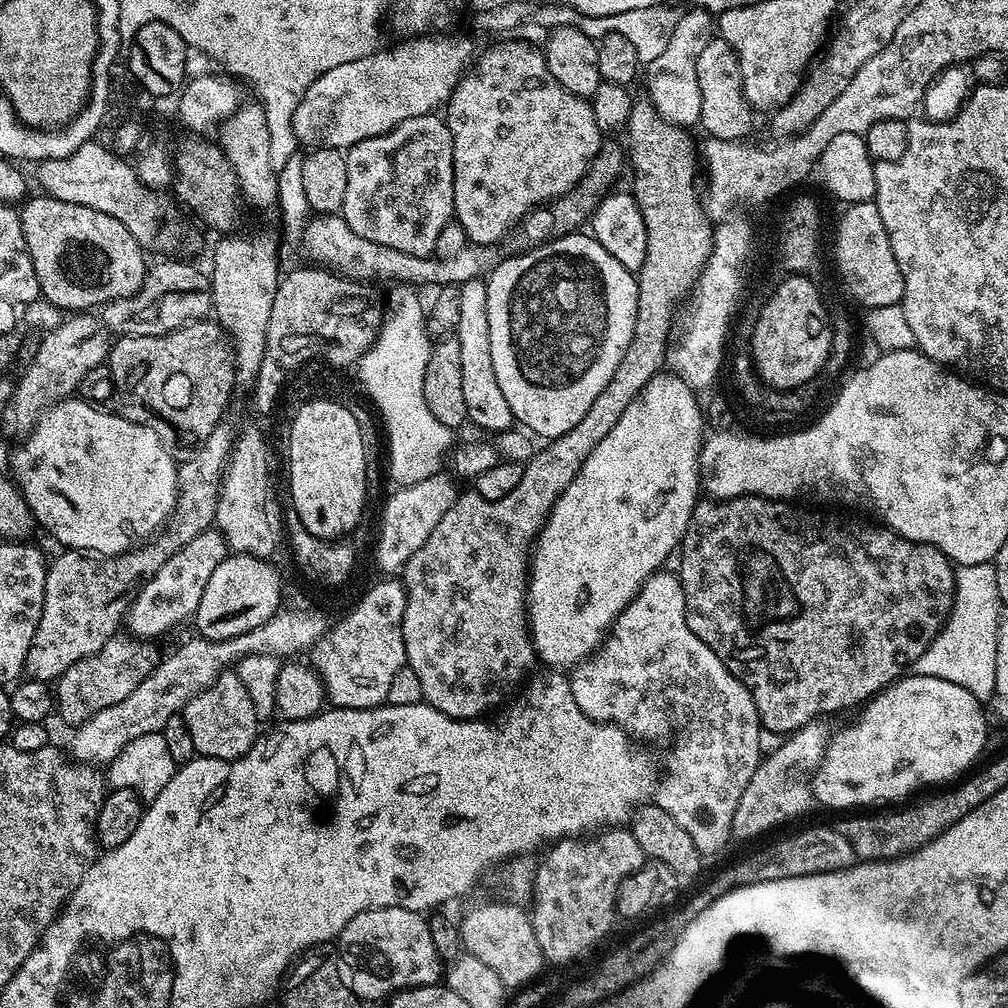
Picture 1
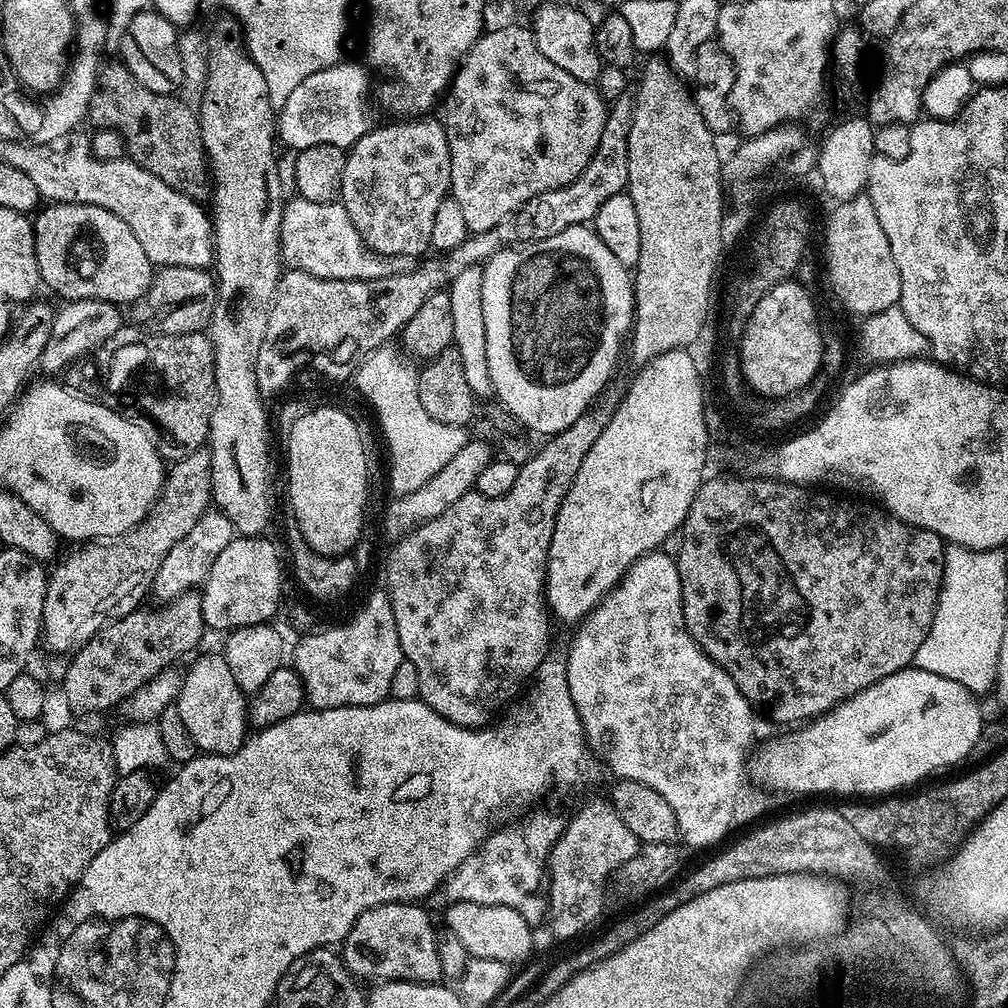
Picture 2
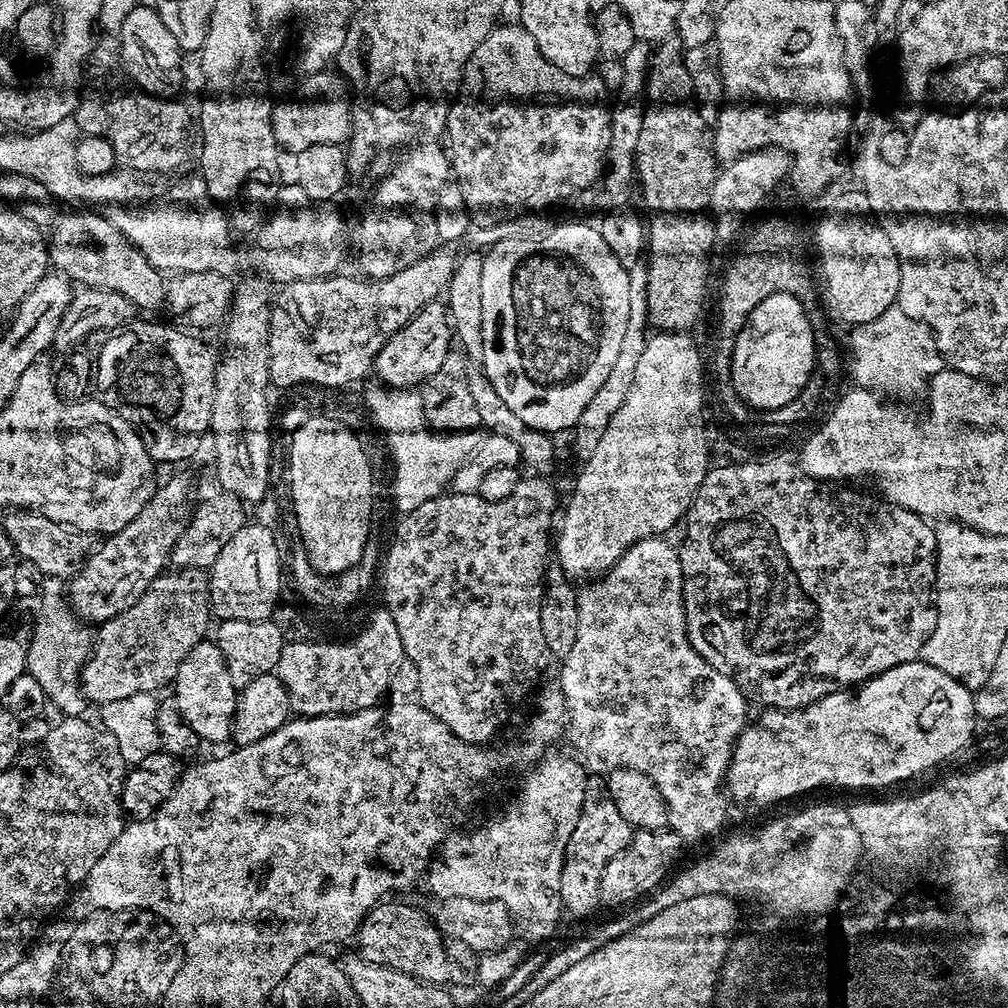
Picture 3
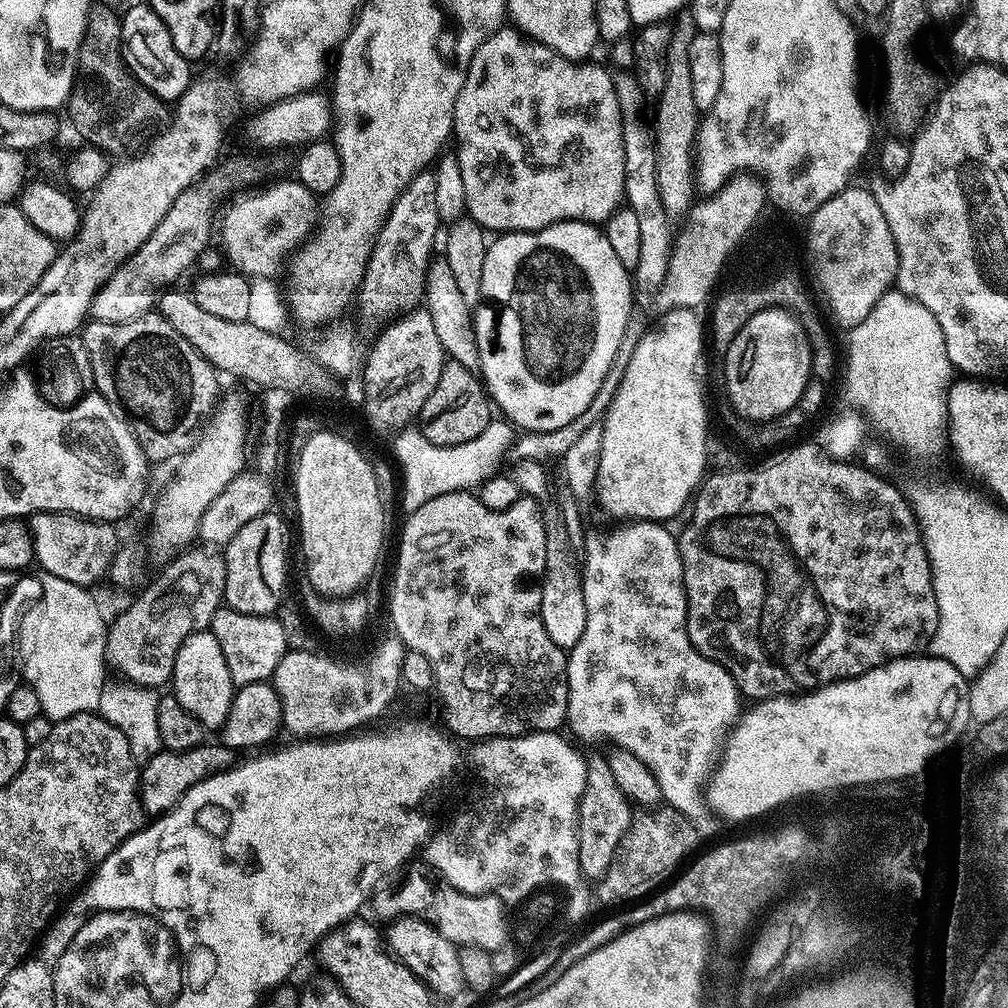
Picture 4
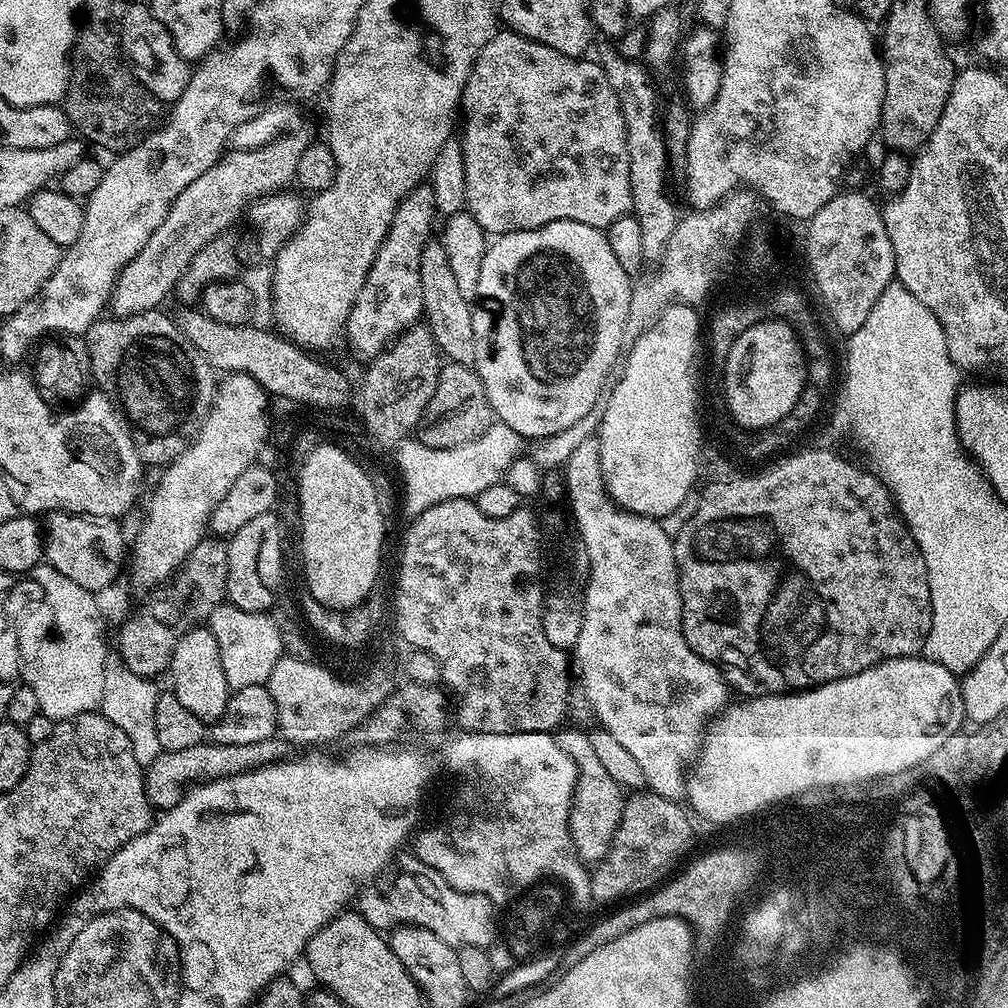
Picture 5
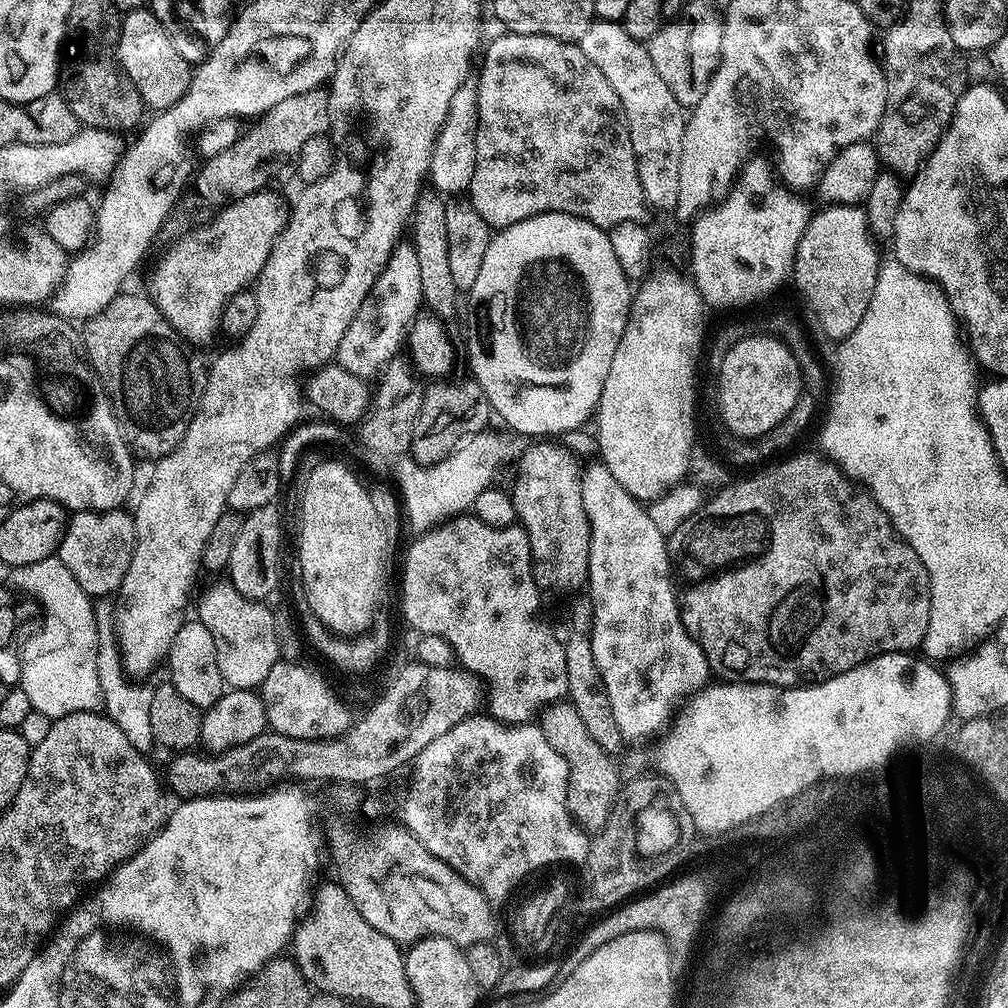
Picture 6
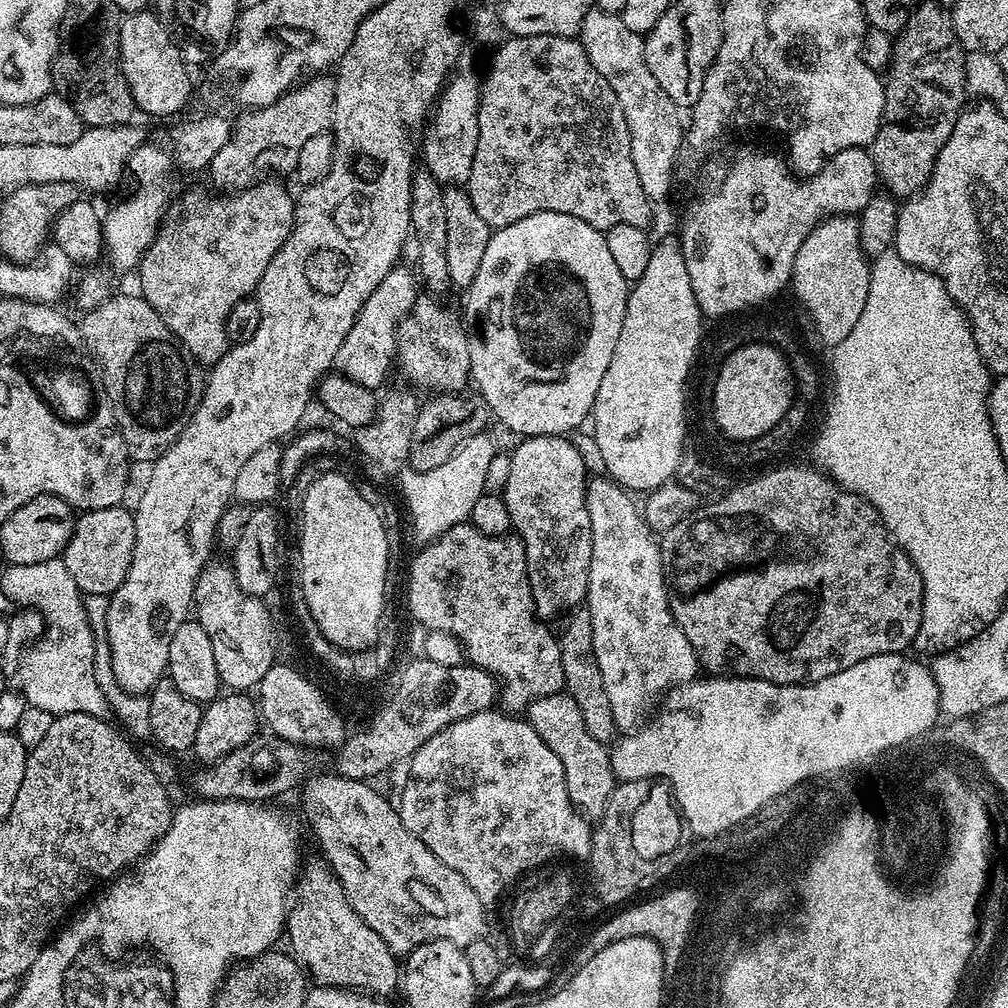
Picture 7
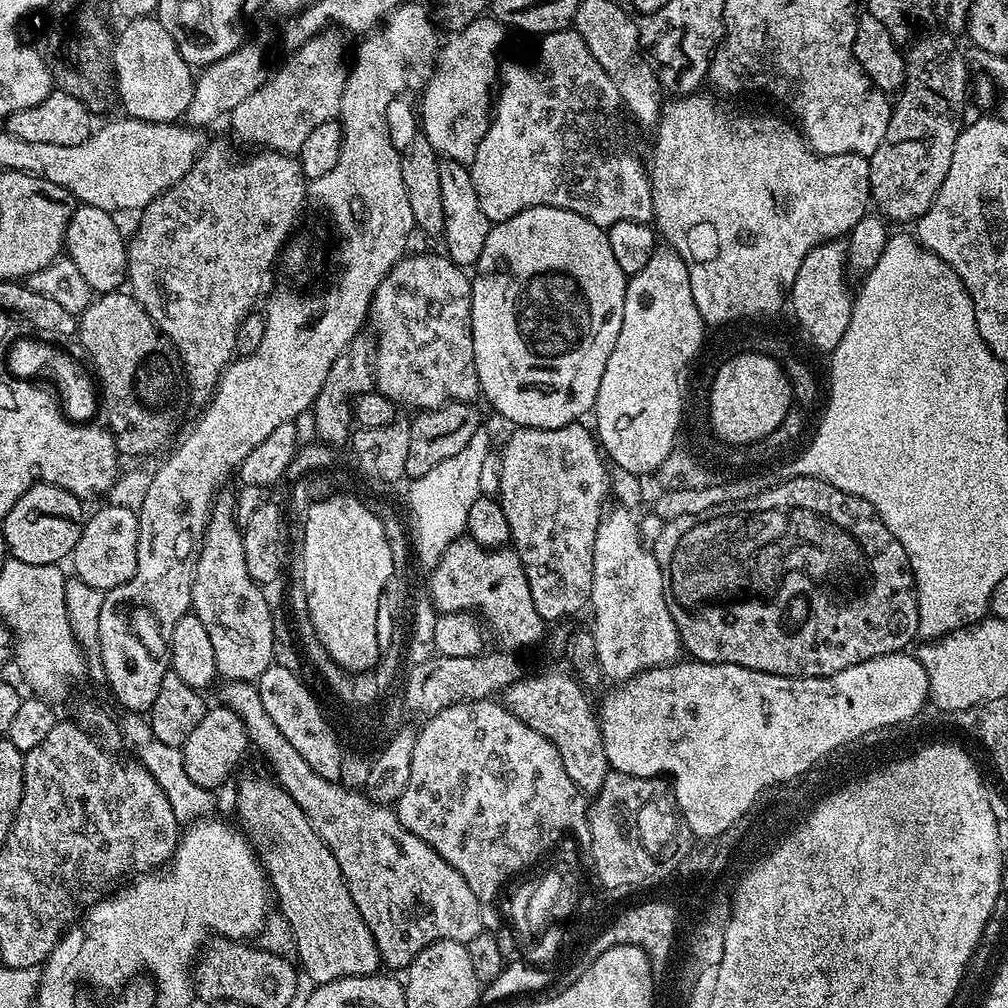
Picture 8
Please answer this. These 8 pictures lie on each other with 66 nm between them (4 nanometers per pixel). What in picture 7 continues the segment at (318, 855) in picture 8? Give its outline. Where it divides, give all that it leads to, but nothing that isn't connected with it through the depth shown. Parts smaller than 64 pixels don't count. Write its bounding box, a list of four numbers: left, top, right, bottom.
[286,859,402,998]

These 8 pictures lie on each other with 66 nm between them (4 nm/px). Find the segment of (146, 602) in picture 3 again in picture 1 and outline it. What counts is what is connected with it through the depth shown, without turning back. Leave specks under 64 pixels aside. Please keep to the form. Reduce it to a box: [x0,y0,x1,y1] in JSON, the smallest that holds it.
[54,634,162,726]

